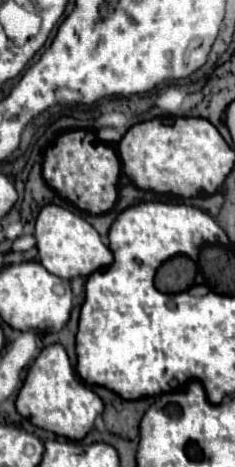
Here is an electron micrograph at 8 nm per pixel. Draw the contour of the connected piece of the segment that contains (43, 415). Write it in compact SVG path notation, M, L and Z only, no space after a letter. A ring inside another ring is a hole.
M55 343L47 345L29 367L25 383L17 395L17 411L41 429L79 441L93 429L95 417L103 413L103 401L75 377L65 349Z

